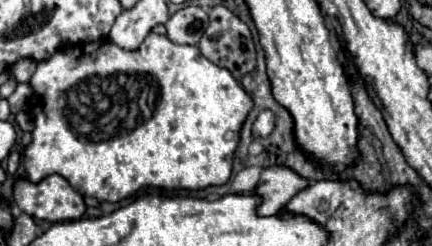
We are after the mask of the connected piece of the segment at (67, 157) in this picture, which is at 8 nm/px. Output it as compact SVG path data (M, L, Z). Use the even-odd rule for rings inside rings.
M149 33L137 51L125 51L113 45L111 41L73 45L65 51L57 51L47 61L41 61L37 65L37 71L33 73L29 83L33 87L31 115L35 119L35 129L31 133L33 141L23 153L23 165L25 165L27 177L31 181L41 181L41 177L47 177L49 173L61 173L79 195L89 195L89 197L95 197L97 201L111 201L111 203L127 199L145 187L157 187L157 189L169 189L169 191L175 191L175 189L197 191L197 189L227 183L231 177L231 167L233 167L233 157L239 143L241 127L245 123L245 117L253 109L251 97L245 93L245 89L235 81L235 77L227 69L205 59L195 45L177 45L169 41L167 35L157 35L157 33Z

